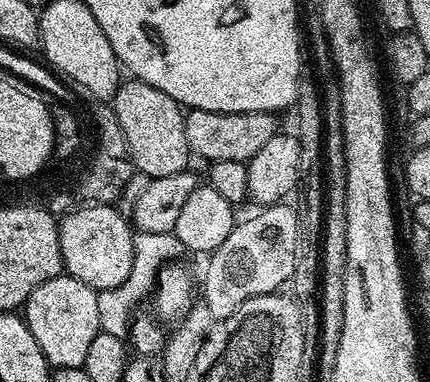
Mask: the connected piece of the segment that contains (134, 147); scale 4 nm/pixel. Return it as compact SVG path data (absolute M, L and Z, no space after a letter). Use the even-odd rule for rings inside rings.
M126 78L119 83L112 105L126 139L130 161L137 171L155 180L168 178L168 174L180 174L191 167L188 134L184 134L184 109L168 98L164 90L156 90L156 86L148 86L148 82L143 80Z

